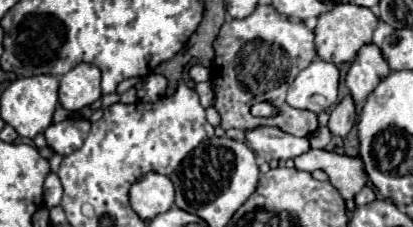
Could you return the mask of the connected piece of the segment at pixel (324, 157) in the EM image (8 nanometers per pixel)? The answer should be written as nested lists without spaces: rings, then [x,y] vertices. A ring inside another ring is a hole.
[[[311,148],[305,154],[297,156],[293,162],[297,170],[305,172],[313,172],[315,168],[325,170],[329,174],[329,182],[341,192],[345,200],[354,199],[355,194],[369,182],[361,156],[345,156]]]

